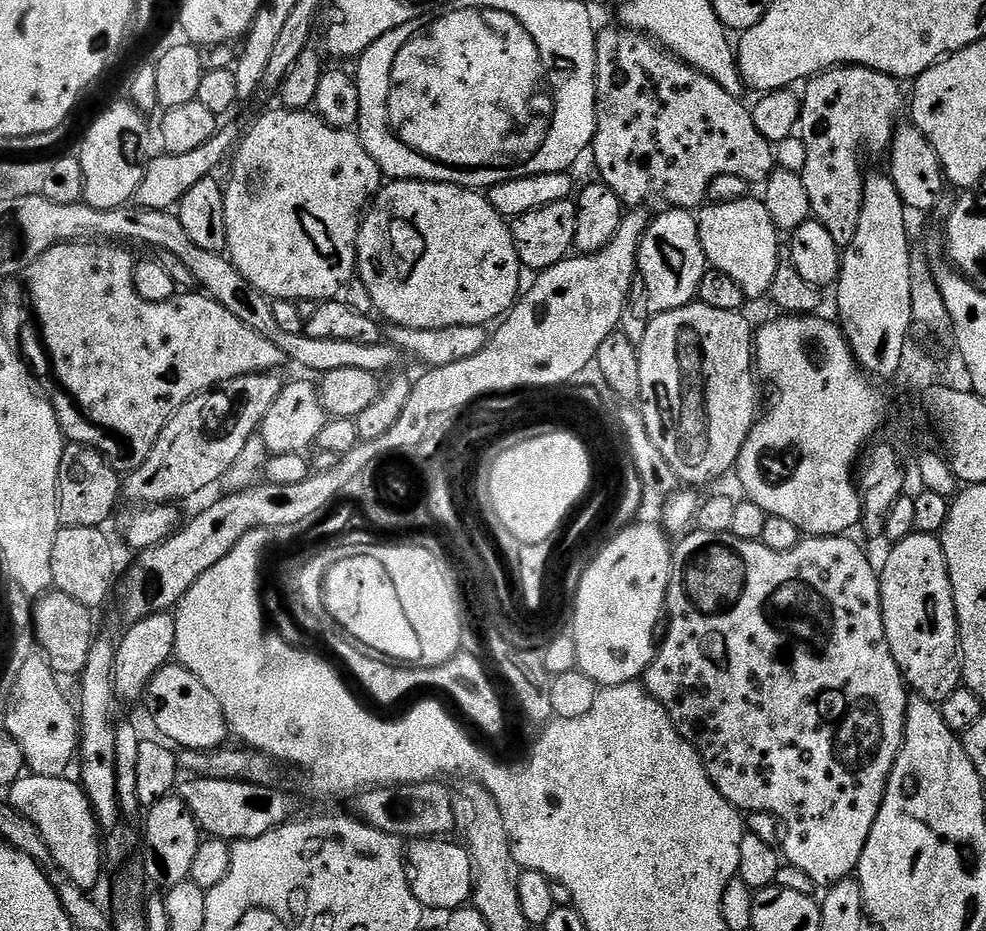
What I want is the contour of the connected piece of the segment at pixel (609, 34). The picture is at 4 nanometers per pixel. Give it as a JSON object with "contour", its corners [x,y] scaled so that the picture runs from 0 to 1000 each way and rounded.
{"contour":[[[610,29],[604,37],[604,147],[600,150],[598,168],[604,171],[604,180],[609,184],[608,192],[619,204],[623,204],[623,208],[627,208],[630,219],[642,224],[656,220],[658,218],[656,215],[669,214],[674,215],[674,220],[684,223],[706,226],[715,218],[718,201],[729,189],[748,187],[748,191],[760,195],[766,195],[766,193],[771,193],[770,195],[778,194],[785,184],[785,159],[769,142],[760,113],[755,113],[756,108],[749,103],[736,101],[736,97],[732,97],[732,92],[728,92],[728,88],[724,88],[716,79],[704,75],[696,67],[692,67],[681,56],[669,50],[664,43],[658,43],[656,39],[643,34],[639,30],[624,29]]]}

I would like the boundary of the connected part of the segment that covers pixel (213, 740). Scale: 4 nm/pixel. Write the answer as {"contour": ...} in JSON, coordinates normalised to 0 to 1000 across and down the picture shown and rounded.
{"contour":[[[171,711],[160,720],[160,724],[156,724],[149,743],[144,749],[144,756],[150,759],[150,765],[154,768],[155,780],[167,791],[163,792],[175,800],[184,799],[184,805],[212,808],[215,803],[224,802],[230,796],[227,794],[232,794],[231,777],[225,767],[225,758],[221,758],[221,750],[217,750],[217,745],[213,745],[213,741],[209,741],[209,737],[205,737],[205,733],[201,733],[201,728],[197,728],[197,724],[193,724],[193,720],[189,720],[183,713]]]}

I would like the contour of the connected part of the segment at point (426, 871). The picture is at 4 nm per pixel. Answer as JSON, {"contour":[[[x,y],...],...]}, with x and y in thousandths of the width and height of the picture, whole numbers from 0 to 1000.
{"contour":[[[454,900],[420,902],[413,908],[412,927],[416,933],[416,948],[420,965],[432,977],[438,975],[447,982],[470,975],[478,968],[481,933],[479,918],[470,905],[457,907]]]}

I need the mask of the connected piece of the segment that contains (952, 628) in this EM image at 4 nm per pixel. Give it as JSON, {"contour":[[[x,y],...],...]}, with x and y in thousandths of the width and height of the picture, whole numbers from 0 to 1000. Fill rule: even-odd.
{"contour":[[[926,571],[915,582],[904,585],[897,610],[891,611],[892,646],[895,647],[895,668],[899,677],[899,690],[903,690],[903,702],[911,711],[911,720],[917,726],[918,736],[928,747],[946,754],[963,750],[976,735],[974,712],[974,678],[970,671],[970,652],[963,629],[963,617],[959,608],[957,582],[952,575]]]}

